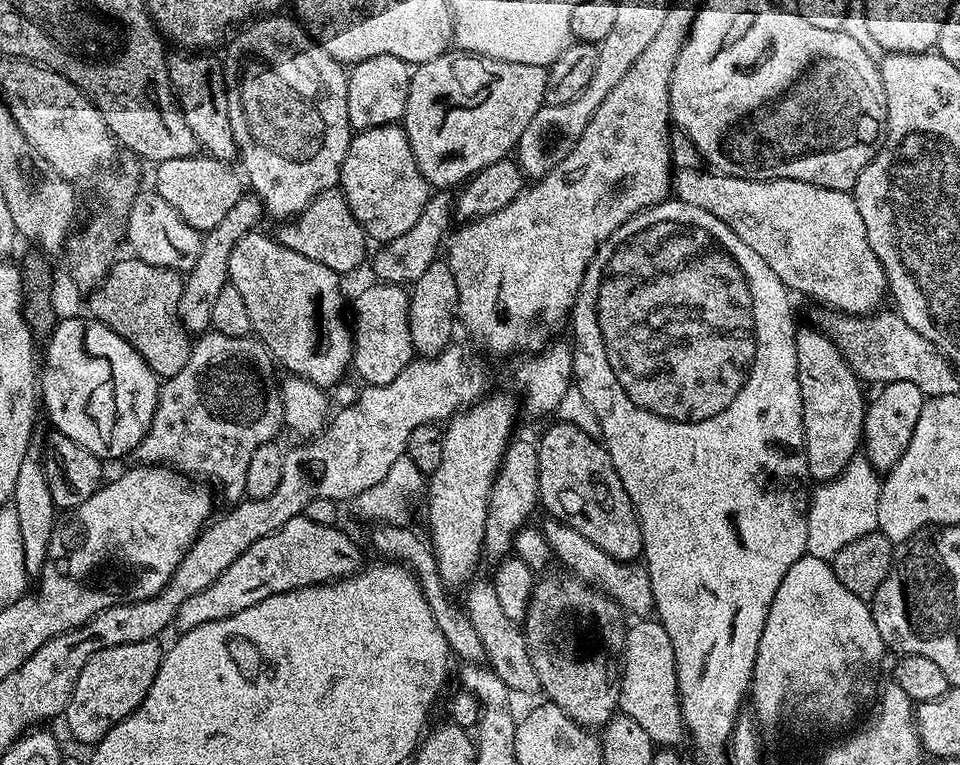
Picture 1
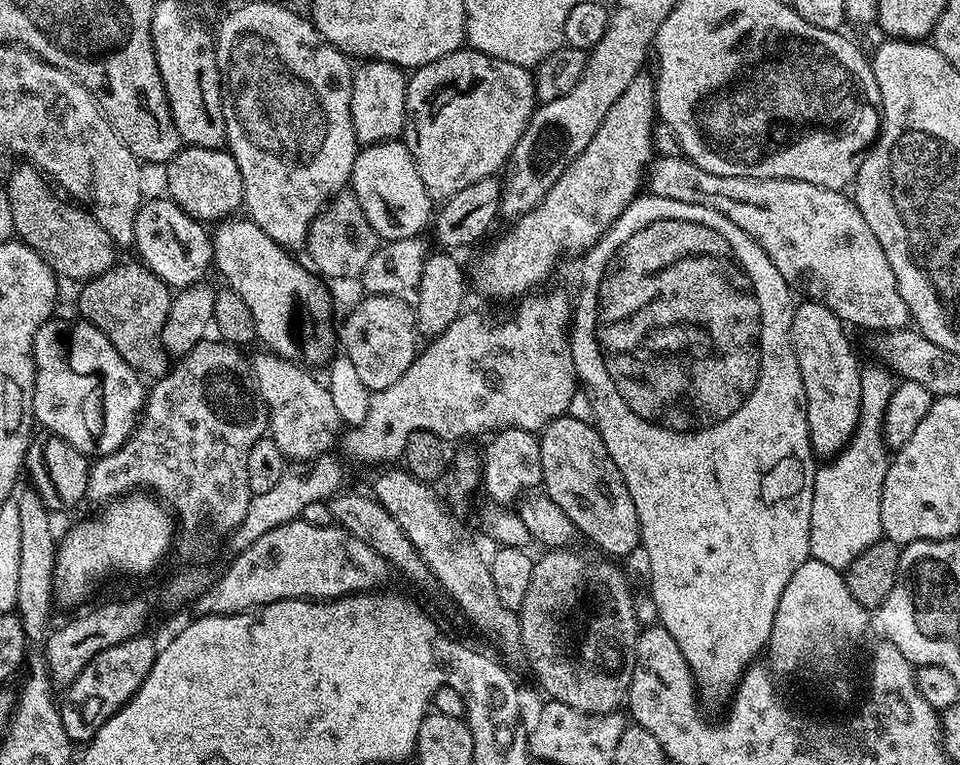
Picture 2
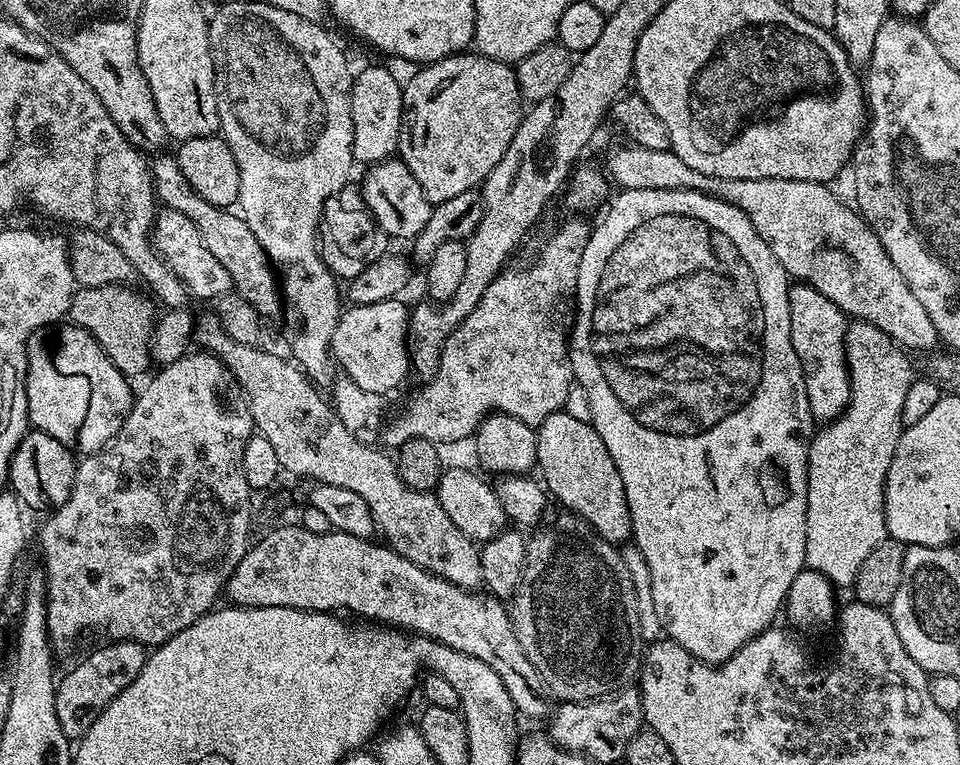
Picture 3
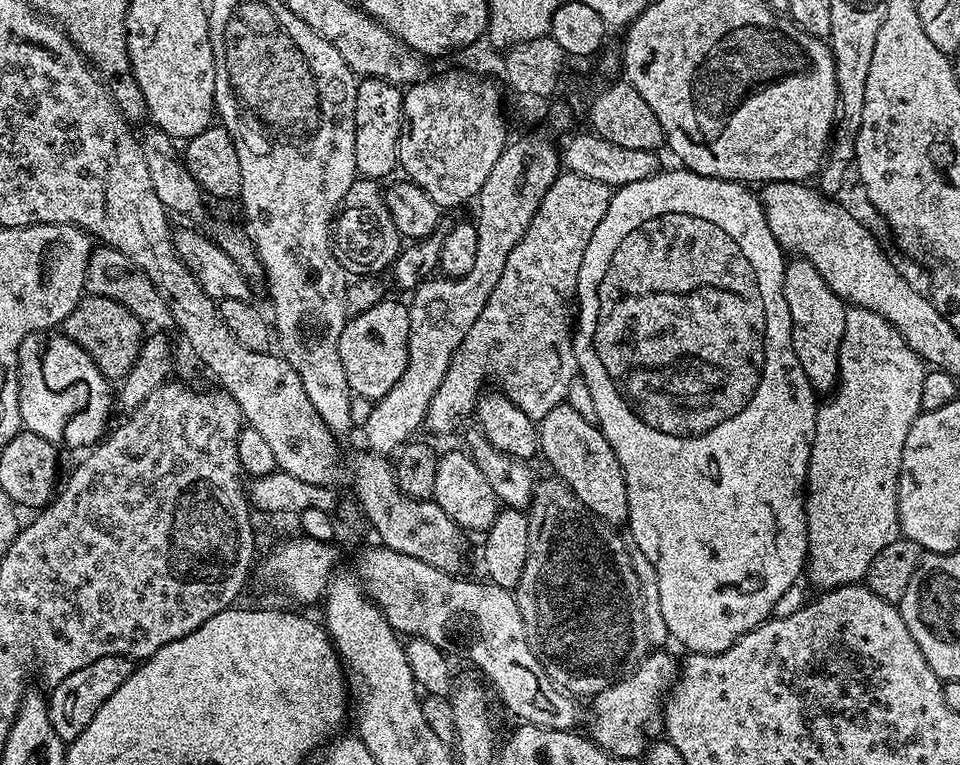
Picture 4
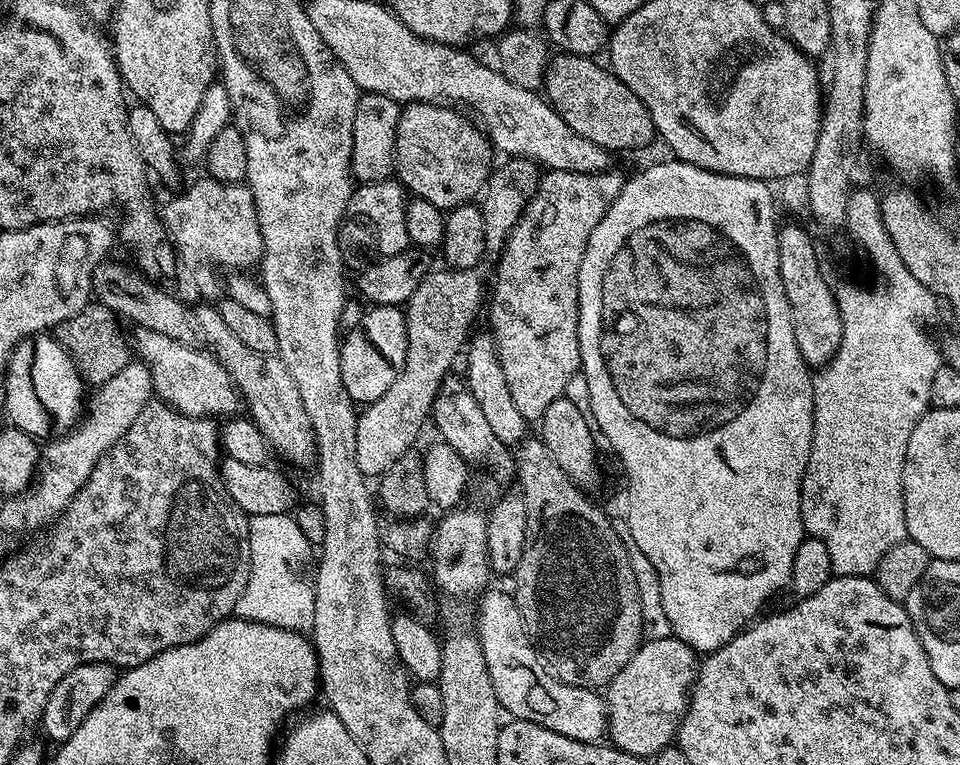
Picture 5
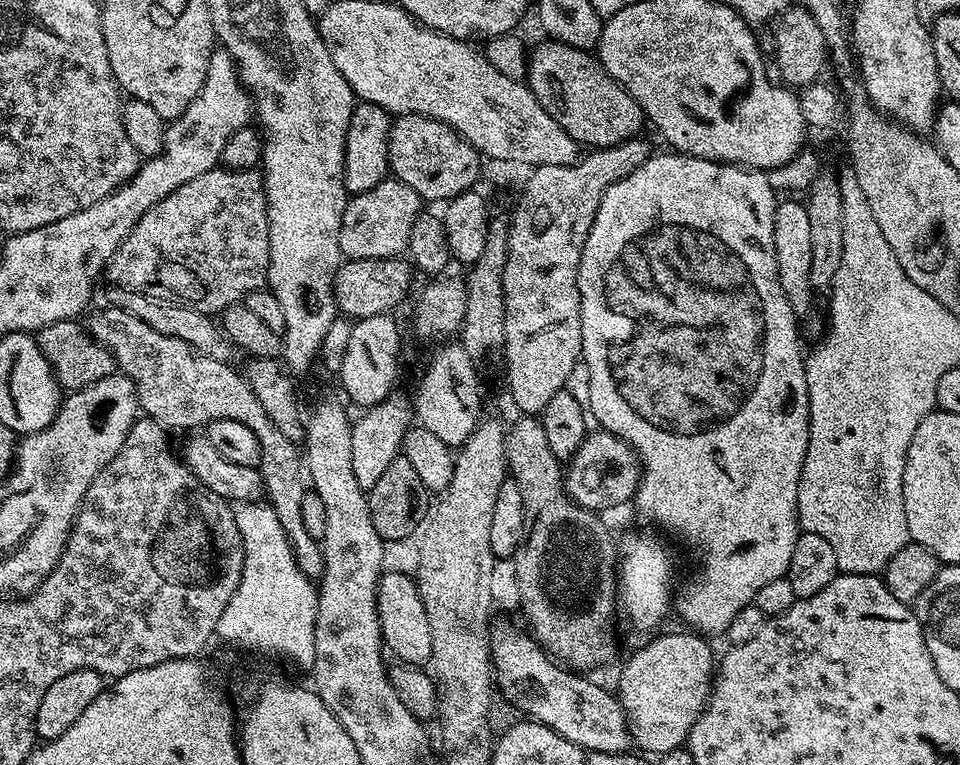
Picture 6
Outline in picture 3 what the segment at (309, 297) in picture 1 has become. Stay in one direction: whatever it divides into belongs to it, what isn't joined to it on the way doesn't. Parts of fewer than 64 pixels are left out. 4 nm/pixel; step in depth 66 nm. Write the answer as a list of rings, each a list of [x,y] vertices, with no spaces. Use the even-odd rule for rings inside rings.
[[[164,154],[153,155],[150,160],[152,187],[156,190],[157,201],[165,208],[173,208],[186,214],[186,218],[190,218],[190,222],[198,226],[198,234],[206,250],[210,250],[210,254],[214,254],[214,258],[218,258],[218,262],[226,266],[233,289],[239,292],[242,298],[246,298],[246,302],[250,302],[250,306],[254,306],[254,310],[258,310],[261,317],[269,318],[268,316],[274,315],[280,304],[282,308],[282,292],[278,287],[277,273],[267,253],[264,252],[258,238],[254,238],[254,230],[250,230],[243,216],[235,211],[210,205],[200,197],[194,187],[190,186],[190,182],[183,177],[182,166],[175,155],[160,155]]]

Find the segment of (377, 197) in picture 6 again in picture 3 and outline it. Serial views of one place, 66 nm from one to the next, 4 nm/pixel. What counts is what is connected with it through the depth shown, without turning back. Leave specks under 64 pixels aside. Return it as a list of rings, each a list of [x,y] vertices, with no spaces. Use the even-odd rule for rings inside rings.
[[[349,182],[342,190],[338,190],[324,204],[324,213],[320,219],[320,257],[326,266],[341,281],[353,280],[370,262],[378,262],[389,251],[390,238],[376,225],[368,204],[364,201],[364,193],[355,183]]]

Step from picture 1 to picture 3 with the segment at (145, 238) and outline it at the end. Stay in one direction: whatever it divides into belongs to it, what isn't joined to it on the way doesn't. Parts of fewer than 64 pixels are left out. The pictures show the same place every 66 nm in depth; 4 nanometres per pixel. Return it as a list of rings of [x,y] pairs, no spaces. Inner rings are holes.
[[[161,207],[156,213],[156,221],[152,223],[152,244],[156,253],[167,262],[169,270],[188,287],[195,299],[197,296],[200,300],[214,302],[222,294],[233,291],[232,279],[226,266],[222,266],[222,262],[218,262],[218,258],[206,250],[198,234],[198,226],[190,222],[186,214],[173,208]]]

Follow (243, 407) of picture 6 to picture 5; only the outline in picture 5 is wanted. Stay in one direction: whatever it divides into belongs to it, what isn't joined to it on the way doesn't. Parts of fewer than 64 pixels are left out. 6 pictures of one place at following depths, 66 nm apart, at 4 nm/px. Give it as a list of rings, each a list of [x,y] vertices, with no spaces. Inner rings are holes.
[[[137,327],[135,331],[130,336],[135,355],[150,370],[153,393],[163,403],[190,417],[232,418],[239,413],[236,412],[239,408],[241,411],[242,401],[235,382],[207,351],[174,342],[174,338],[166,338],[166,334],[158,334],[149,328]]]

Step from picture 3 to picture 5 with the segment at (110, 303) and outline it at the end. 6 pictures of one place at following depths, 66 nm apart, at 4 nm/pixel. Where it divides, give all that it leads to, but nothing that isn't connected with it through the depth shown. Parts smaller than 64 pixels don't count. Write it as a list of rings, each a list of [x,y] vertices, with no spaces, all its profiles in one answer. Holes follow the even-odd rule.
[[[90,302],[78,314],[74,314],[70,318],[66,318],[66,322],[56,325],[54,335],[56,341],[68,351],[70,358],[76,363],[76,369],[80,371],[80,375],[84,377],[89,385],[99,386],[110,382],[110,378],[114,378],[114,374],[126,370],[126,366],[133,363],[134,352],[130,347],[129,337],[124,336],[124,332],[120,329],[121,321],[116,313],[112,312],[99,302]]]

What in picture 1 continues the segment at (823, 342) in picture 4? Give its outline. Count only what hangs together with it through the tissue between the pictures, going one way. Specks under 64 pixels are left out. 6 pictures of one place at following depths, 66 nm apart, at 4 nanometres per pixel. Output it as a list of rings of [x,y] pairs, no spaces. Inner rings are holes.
[[[815,326],[797,327],[796,353],[798,354],[798,386],[802,390],[802,414],[804,415],[804,449],[808,459],[808,474],[813,481],[823,482],[840,476],[842,470],[861,451],[864,439],[866,398],[862,381],[852,373],[850,366],[827,334]]]

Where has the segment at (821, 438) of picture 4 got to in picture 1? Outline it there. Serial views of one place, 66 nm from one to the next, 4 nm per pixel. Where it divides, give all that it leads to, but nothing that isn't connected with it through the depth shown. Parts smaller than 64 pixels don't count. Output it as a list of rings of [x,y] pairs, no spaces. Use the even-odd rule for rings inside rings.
[[[857,454],[842,470],[840,476],[833,480],[825,480],[819,485],[820,488],[811,493],[810,503],[808,506],[808,521],[806,522],[806,546],[808,547],[807,555],[814,558],[822,558],[831,561],[832,557],[842,550],[842,546],[850,546],[854,538],[862,538],[866,534],[877,531],[878,529],[878,498],[880,497],[881,477],[878,475],[872,463],[863,455]]]

